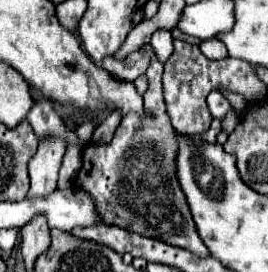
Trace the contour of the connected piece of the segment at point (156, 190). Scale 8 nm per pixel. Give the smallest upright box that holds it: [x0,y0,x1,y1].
[74,44,210,256]

